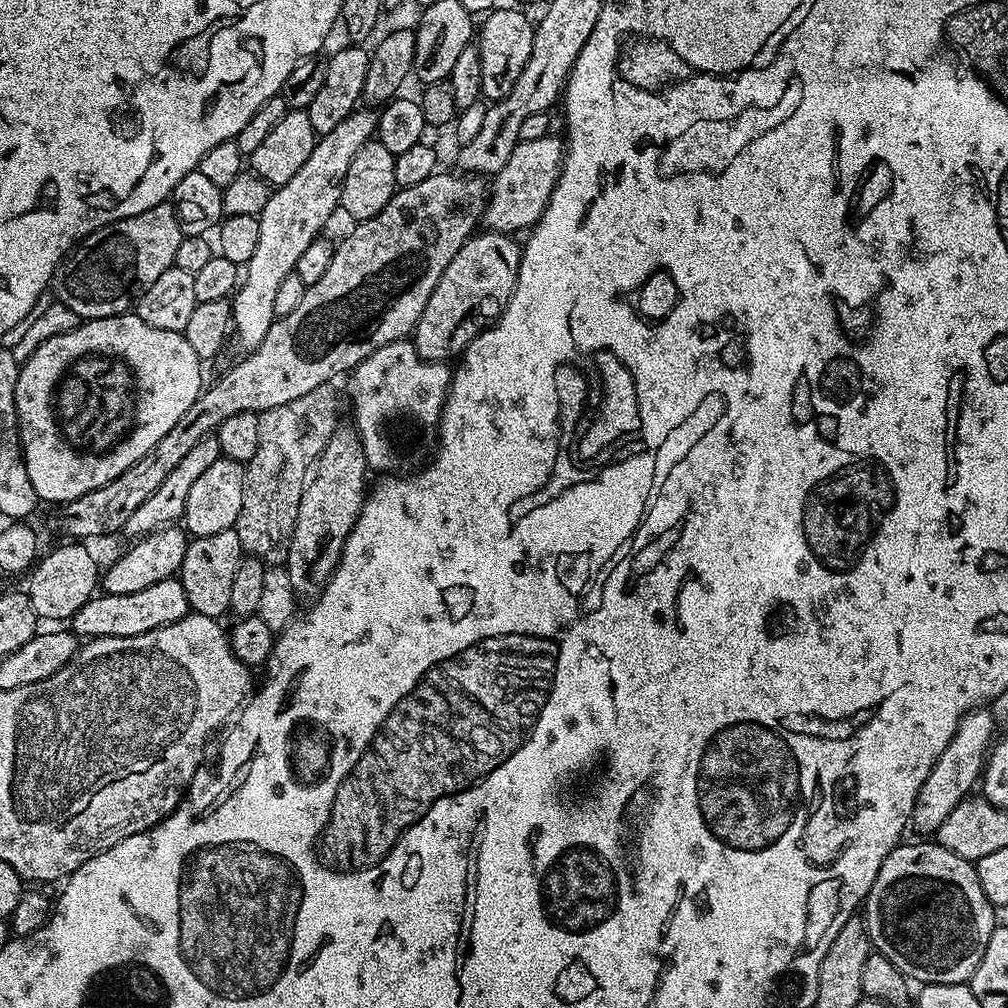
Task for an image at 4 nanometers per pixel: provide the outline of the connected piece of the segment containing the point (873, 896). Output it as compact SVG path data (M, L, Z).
M901 842L897 844L896 849L882 862L882 866L878 870L878 878L874 878L874 886L870 886L868 896L862 905L864 928L868 932L868 940L872 943L873 949L882 953L898 969L901 976L909 981L917 980L917 985L920 986L926 984L968 984L978 966L978 962L982 962L982 954L986 954L990 934L994 934L994 930L998 926L996 916L998 916L997 909L992 907L991 902L986 898L986 894L983 893L982 882L978 882L975 863L954 854L950 850L946 850L942 845L935 842L929 842L929 844Z

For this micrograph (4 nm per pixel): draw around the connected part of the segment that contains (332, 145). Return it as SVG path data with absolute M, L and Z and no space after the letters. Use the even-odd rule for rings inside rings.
M360 106L350 113L330 134L319 137L314 146L314 154L306 158L302 170L290 178L290 182L279 185L269 195L266 206L259 214L258 247L254 249L254 258L243 269L242 283L237 287L232 302L232 327L234 340L250 353L266 338L274 314L274 297L278 295L278 286L291 272L296 271L298 258L316 240L328 224L328 219L340 208L342 182L350 162L367 140L376 135L377 113L371 107Z

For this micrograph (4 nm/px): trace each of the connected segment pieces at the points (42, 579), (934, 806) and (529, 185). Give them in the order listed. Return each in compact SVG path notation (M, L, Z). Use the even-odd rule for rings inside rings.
M64 542L61 548L56 548L53 552L45 551L27 573L26 591L30 598L30 606L34 606L36 615L41 621L71 621L72 615L85 602L92 599L97 591L102 572L99 567L96 569L95 558L84 548L87 547L80 542Z
M987 707L973 708L960 719L958 730L954 730L954 738L950 738L950 746L942 750L938 762L930 770L926 782L918 790L916 801L912 807L910 817L910 828L916 832L935 833L936 827L950 818L950 810L958 806L969 796L973 795L975 786L981 779L988 753L994 743L992 730L997 721L993 713ZM993 720L993 721L992 721Z
M555 134L521 140L516 144L514 154L510 154L506 166L502 166L502 170L495 173L493 180L496 181L491 181L488 204L484 208L483 227L493 232L517 234L516 232L523 233L531 229L532 225L540 221L560 177L565 147L565 141L561 137L559 140Z

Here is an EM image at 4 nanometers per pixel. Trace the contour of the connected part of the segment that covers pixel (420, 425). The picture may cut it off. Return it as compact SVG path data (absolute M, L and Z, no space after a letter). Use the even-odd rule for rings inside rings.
M405 338L374 350L372 356L367 356L352 369L347 377L348 396L352 399L351 423L360 436L369 469L376 471L377 468L380 474L408 474L419 469L433 455L440 415L444 412L444 399L448 397L448 387L452 385L453 369L448 367L447 363L439 360L423 360L416 352L415 343Z

